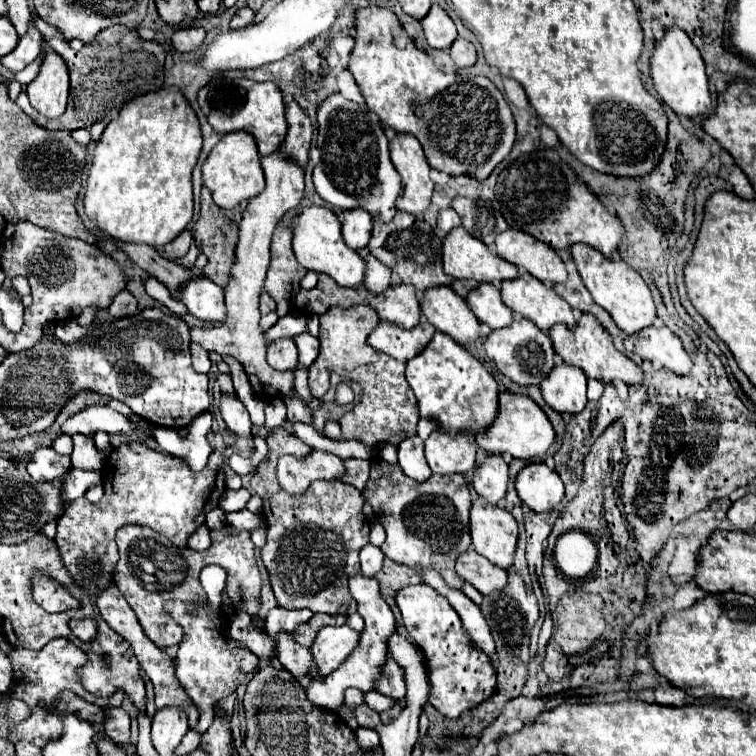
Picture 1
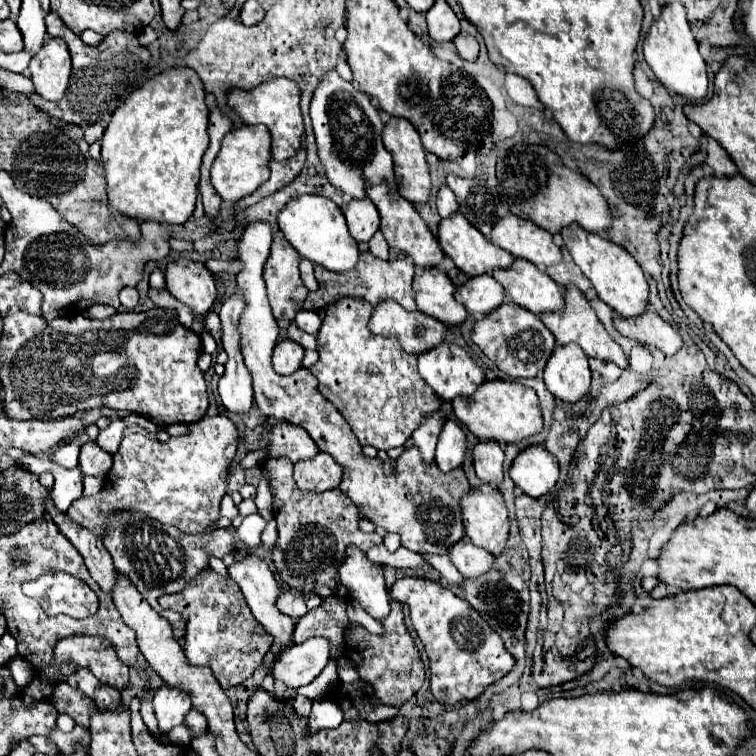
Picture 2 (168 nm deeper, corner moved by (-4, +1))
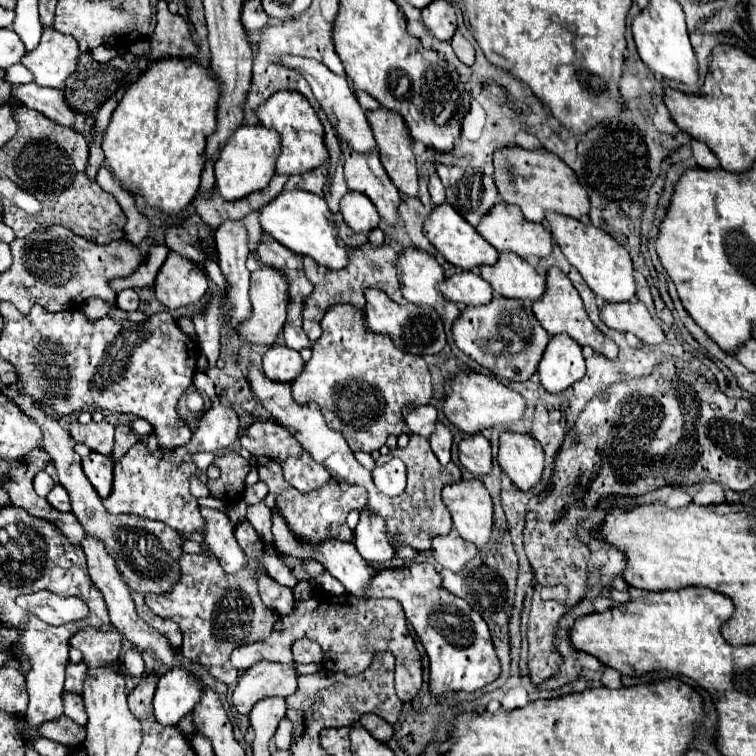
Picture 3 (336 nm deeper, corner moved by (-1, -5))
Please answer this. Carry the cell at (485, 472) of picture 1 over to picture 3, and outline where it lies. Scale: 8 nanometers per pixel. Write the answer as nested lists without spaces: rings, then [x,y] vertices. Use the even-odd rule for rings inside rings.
[[[483,434],[465,436],[459,442],[459,460],[465,470],[475,478],[483,478],[491,472],[491,444]]]

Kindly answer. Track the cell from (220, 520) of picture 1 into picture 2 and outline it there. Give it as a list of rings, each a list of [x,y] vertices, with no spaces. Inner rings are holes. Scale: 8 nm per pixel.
[[[226,494],[224,496],[224,500],[220,502],[220,514],[224,516],[224,518],[234,518],[234,516],[238,516],[238,508],[236,508],[236,504],[232,502],[232,498],[230,498],[230,494]]]

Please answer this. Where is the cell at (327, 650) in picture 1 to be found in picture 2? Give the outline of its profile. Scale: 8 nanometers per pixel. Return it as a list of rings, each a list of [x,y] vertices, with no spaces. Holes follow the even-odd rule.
[[[310,638],[304,644],[296,644],[284,650],[270,666],[274,680],[284,682],[290,688],[310,684],[330,660],[330,642],[326,638]]]

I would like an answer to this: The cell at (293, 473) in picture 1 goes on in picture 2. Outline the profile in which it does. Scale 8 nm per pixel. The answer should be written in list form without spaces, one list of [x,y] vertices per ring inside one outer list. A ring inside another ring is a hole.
[[[288,422],[272,424],[264,436],[264,446],[268,456],[276,458],[276,454],[280,454],[288,456],[292,462],[312,458],[320,452],[304,428]]]

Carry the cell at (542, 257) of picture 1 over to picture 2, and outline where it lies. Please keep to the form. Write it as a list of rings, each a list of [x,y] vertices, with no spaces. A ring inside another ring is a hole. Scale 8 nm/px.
[[[512,212],[494,224],[490,240],[492,244],[508,250],[512,256],[524,258],[538,268],[562,262],[562,252],[552,242],[552,234]]]

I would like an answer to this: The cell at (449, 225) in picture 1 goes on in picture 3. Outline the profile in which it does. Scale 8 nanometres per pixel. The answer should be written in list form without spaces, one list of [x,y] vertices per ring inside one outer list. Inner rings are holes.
[[[431,174],[431,180],[429,180],[429,194],[431,194],[431,200],[435,206],[441,206],[445,204],[445,188],[439,180],[437,174]]]

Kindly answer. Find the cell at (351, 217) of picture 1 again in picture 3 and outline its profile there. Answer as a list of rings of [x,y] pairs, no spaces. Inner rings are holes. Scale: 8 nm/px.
[[[347,192],[341,200],[341,214],[343,214],[345,224],[353,232],[369,234],[371,230],[379,226],[379,214],[375,206],[369,202],[369,198],[365,198],[363,194]]]

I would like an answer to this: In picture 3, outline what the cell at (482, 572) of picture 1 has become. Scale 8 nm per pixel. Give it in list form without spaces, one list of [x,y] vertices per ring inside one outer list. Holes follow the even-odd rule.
[[[451,530],[445,536],[437,536],[433,538],[433,548],[431,548],[435,560],[451,570],[451,572],[461,572],[465,568],[465,564],[477,556],[477,548],[469,542],[465,542],[455,530]]]

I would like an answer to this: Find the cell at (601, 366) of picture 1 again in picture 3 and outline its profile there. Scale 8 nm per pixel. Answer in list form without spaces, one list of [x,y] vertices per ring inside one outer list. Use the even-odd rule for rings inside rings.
[[[551,268],[549,274],[547,274],[547,282],[549,282],[549,290],[545,290],[545,298],[541,302],[533,302],[533,312],[537,316],[537,320],[541,322],[541,326],[551,334],[567,334],[571,336],[579,346],[591,346],[597,354],[603,354],[605,358],[609,360],[615,360],[617,358],[617,346],[613,340],[609,340],[607,336],[603,336],[595,326],[593,322],[589,320],[585,308],[583,308],[583,302],[577,294],[577,290],[573,288],[571,280],[557,268]]]

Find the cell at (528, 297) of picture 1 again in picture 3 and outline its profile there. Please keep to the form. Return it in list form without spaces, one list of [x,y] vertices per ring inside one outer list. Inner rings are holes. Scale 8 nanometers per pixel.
[[[499,254],[499,262],[493,266],[481,266],[481,276],[491,284],[493,292],[503,298],[515,298],[523,302],[535,302],[545,294],[545,278],[523,258],[515,254]]]

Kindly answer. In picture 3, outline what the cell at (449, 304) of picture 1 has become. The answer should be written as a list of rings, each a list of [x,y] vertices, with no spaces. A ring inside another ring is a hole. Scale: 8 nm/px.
[[[407,248],[399,256],[399,270],[405,300],[417,306],[431,306],[431,308],[437,308],[437,304],[445,302],[439,290],[435,288],[439,282],[445,280],[443,268],[437,264],[433,256],[417,248]]]

